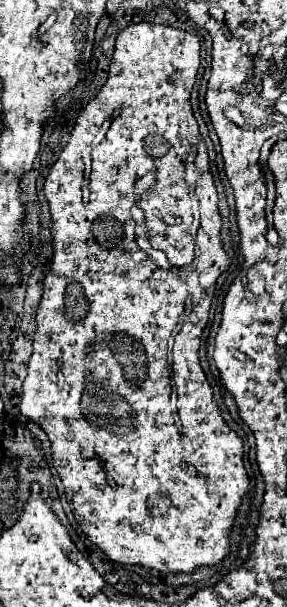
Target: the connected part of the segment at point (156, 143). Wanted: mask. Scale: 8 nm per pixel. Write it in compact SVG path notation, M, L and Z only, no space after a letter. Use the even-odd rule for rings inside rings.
M140 22L128 26L124 32L118 34L110 70L108 70L108 80L100 88L96 98L90 100L88 106L80 110L70 140L62 150L60 158L56 160L56 164L52 166L44 184L44 194L52 214L54 256L52 256L52 266L44 278L44 292L42 292L40 306L36 310L34 352L28 360L28 376L22 384L22 402L20 402L20 412L28 420L36 422L52 442L54 468L62 478L66 496L72 504L74 518L84 530L84 534L98 548L102 548L110 556L110 560L120 564L142 564L148 568L156 568L158 572L192 572L196 566L210 566L220 562L228 554L228 546L230 546L228 532L232 526L236 506L244 496L244 492L248 490L248 476L242 464L242 440L238 438L236 432L232 432L226 426L224 418L220 416L220 410L212 400L212 388L198 360L200 336L208 322L209 310L216 292L216 282L230 266L230 256L224 252L220 242L222 220L218 214L218 194L210 171L207 148L200 137L198 123L190 108L190 90L198 66L200 66L200 42L194 34L188 34L184 30ZM180 141L187 141L197 148L195 165L200 170L200 177L195 179L195 183L191 186L188 186L184 179L184 166L182 166L182 160L188 154L188 144ZM92 144L94 144L94 148L90 150L92 166L86 180L82 156L84 150ZM146 172L156 172L158 182L155 182L149 191L138 195L134 184ZM135 204L143 212L144 217L132 217L131 209Z

